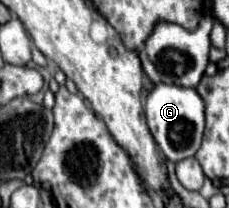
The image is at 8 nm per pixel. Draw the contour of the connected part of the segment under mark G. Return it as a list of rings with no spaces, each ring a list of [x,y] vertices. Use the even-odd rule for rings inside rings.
[[[157,83],[149,91],[143,109],[145,109],[145,117],[147,117],[151,135],[155,137],[161,153],[171,163],[193,157],[197,153],[197,149],[201,145],[201,137],[203,137],[203,127],[205,127],[203,99],[201,99],[201,95],[197,95],[197,89]]]

